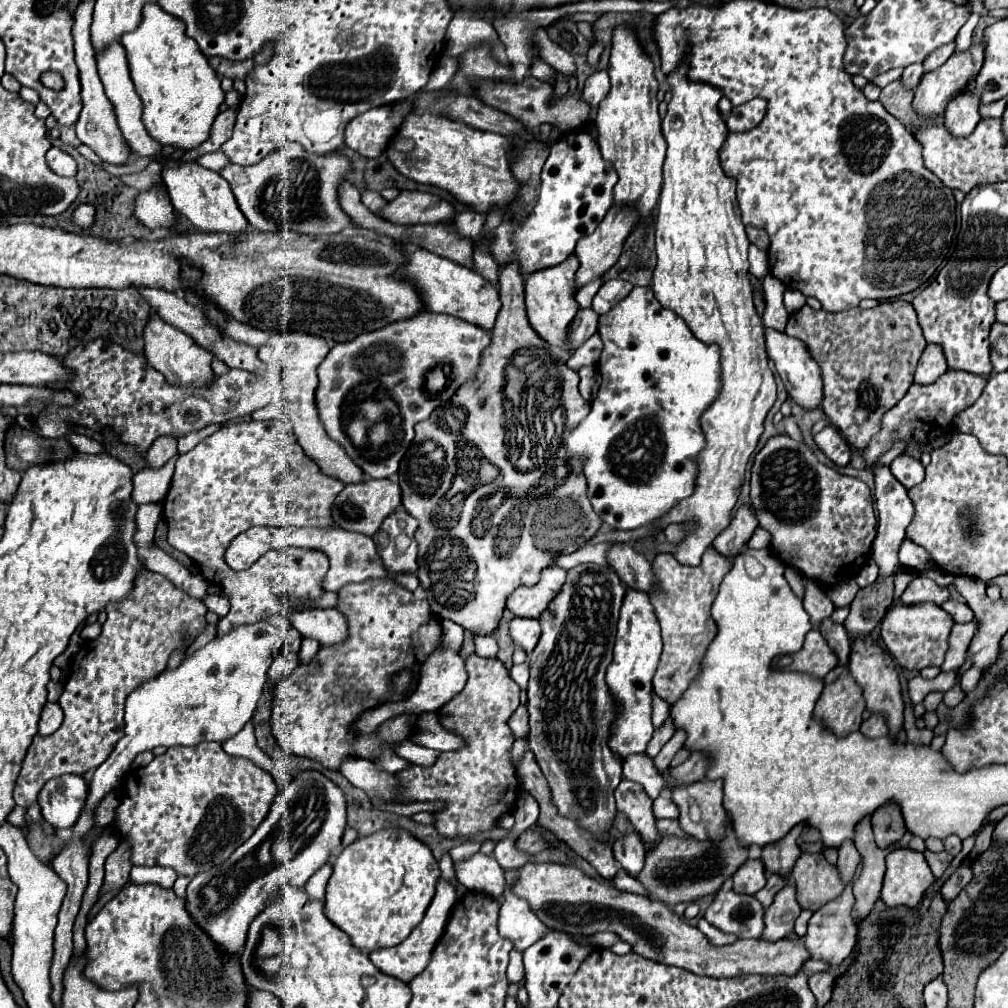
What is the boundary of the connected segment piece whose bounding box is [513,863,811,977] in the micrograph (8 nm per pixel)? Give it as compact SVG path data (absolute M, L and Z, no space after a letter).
M527 863L525 867L519 869L519 881L513 885L513 893L517 897L527 899L531 905L533 913L551 929L559 929L571 935L593 935L599 931L613 931L621 937L621 941L629 943L635 953L657 961L665 965L675 965L685 971L691 971L695 975L709 975L709 977L737 977L743 973L757 973L757 975L795 975L801 971L805 961L811 959L807 953L807 947L803 941L793 941L793 939L781 939L775 943L767 943L761 939L739 939L731 945L715 947L707 941L707 937L697 929L679 919L669 905L663 905L661 901L651 901L641 895L633 893L623 893L615 889L613 885L605 885L589 875L585 875L579 867L567 867L567 865L555 865L555 863Z

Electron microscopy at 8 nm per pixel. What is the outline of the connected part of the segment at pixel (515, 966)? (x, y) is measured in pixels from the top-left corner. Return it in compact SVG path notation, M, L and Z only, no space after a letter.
M517 949L511 951L511 961L509 961L509 983L519 983L523 979L523 953Z

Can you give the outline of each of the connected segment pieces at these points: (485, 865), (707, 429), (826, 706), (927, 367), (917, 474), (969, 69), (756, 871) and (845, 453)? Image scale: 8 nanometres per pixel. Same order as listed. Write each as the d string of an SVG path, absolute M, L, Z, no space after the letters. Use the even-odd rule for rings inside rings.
M475 853L467 861L453 863L453 869L457 883L463 885L467 891L479 891L491 895L497 901L503 901L505 877L493 855L487 857L483 853Z
M685 65L677 67L671 75L667 75L667 81L671 85L673 99L663 119L667 159L663 165L663 191L655 223L657 265L653 269L653 293L665 309L671 309L679 317L683 317L683 321L699 341L707 345L717 345L721 349L721 389L717 399L701 415L705 449L697 455L697 483L693 495L679 501L679 505L675 505L661 519L653 521L653 537L657 537L655 553L671 553L679 563L697 567L707 547L711 547L713 539L731 523L731 511L741 493L747 461L753 455L759 437L763 435L765 417L775 403L775 377L767 365L769 357L765 351L765 327L755 309L753 287L747 279L749 239L745 235L745 225L741 223L741 213L737 207L737 181L725 175L719 161L719 149L727 139L727 127L717 109L721 93L707 83L689 81ZM671 523L687 527L687 537L677 545L659 537Z
M841 675L833 683L825 685L821 699L815 705L815 717L823 719L839 737L859 729L863 711L863 691L851 675Z
M927 345L921 359L919 359L917 371L915 371L915 383L931 385L945 371L947 371L947 361L945 361L943 351L939 349L939 345Z
M909 455L895 457L895 461L889 467L891 467L891 473L895 475L895 479L901 485L905 485L905 489L911 489L911 487L919 485L925 479L925 469L923 469L921 461L913 459Z
M977 43L977 45L971 45L967 51L957 51L953 53L939 69L935 71L929 71L921 77L921 83L917 85L915 89L915 101L913 101L913 107L923 115L923 117L935 117L935 115L943 115L947 103L959 95L979 73L979 69L983 67L983 43Z
M747 859L733 875L733 891L743 895L755 895L767 883L763 863L757 859Z
M827 425L821 433L815 435L815 443L819 449L839 467L845 467L851 461L851 449L845 443L845 439L839 435L839 431L833 425Z

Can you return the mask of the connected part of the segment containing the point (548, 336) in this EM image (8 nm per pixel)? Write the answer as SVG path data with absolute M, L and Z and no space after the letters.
M573 255L565 263L549 267L549 269L541 269L537 273L531 273L525 279L525 303L527 303L527 317L529 317L531 327L549 345L555 345L567 353L571 351L571 345L567 341L567 329L569 329L569 323L573 321L575 313L579 311L579 303L575 301L577 269L579 269L579 261Z

